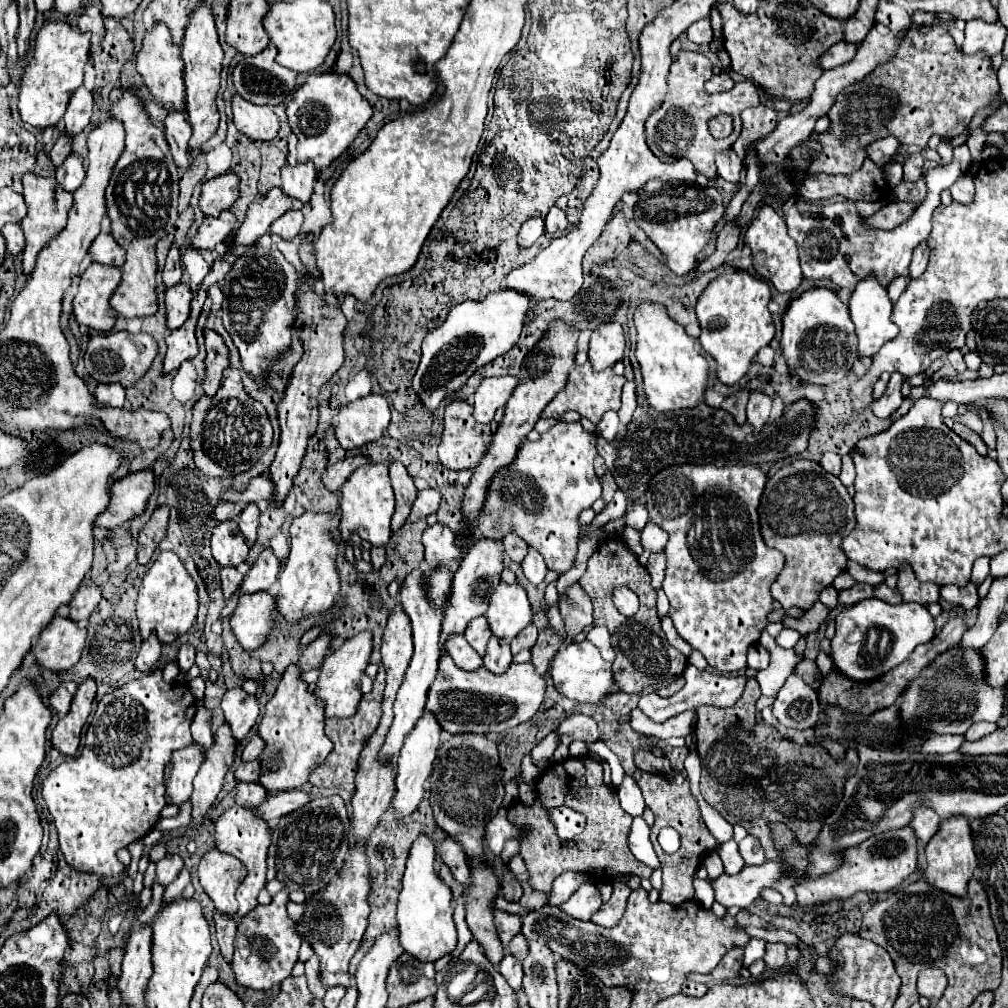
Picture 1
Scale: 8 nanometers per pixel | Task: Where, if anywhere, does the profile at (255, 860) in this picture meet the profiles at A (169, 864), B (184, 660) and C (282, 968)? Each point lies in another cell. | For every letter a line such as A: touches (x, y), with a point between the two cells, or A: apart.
A: apart
B: apart
C: touches (249, 913)

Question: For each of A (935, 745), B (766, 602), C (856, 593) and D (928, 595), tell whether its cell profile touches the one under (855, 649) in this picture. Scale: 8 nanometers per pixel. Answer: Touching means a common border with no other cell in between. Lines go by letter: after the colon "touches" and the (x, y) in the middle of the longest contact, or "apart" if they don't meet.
A: apart
B: apart
C: touches (860, 600)
D: touches (914, 602)

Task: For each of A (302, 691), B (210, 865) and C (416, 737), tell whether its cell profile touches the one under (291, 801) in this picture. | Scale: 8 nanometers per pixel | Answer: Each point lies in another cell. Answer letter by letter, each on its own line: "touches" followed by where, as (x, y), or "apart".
A: touches (289, 789)
B: apart
C: apart

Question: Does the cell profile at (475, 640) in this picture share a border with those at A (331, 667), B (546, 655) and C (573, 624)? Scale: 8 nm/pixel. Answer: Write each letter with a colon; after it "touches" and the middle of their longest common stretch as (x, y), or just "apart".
A: apart
B: apart
C: apart

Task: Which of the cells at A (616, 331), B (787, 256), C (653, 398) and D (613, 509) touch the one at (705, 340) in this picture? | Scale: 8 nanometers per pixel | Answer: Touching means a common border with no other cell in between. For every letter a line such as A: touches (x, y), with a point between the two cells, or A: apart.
A: apart
B: touches (764, 279)
C: touches (698, 347)
D: apart

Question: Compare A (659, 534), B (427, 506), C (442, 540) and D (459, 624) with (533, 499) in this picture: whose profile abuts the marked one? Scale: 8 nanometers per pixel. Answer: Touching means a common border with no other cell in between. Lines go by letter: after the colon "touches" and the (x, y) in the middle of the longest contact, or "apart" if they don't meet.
A: apart
B: apart
C: apart
D: touches (489, 538)

